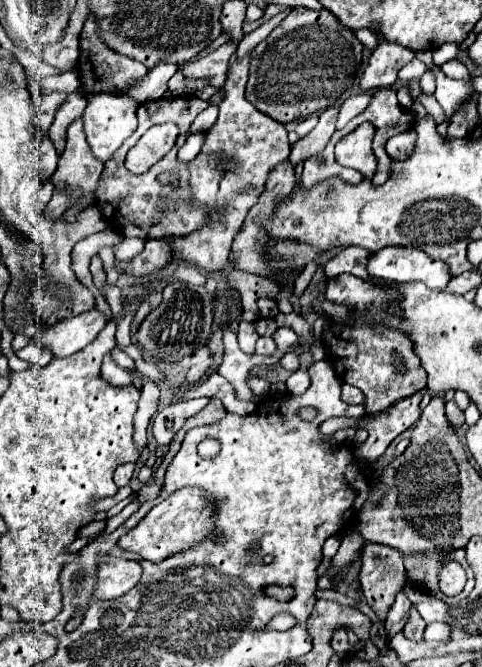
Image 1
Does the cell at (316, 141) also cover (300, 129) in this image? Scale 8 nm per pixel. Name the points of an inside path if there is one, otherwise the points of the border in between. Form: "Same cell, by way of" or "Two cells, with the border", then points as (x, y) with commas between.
Two cells, with the border (301, 138), (308, 135), (308, 133), (311, 133), (312, 129), (314, 129), (314, 127), (318, 125), (318, 121), (320, 119), (319, 114)

